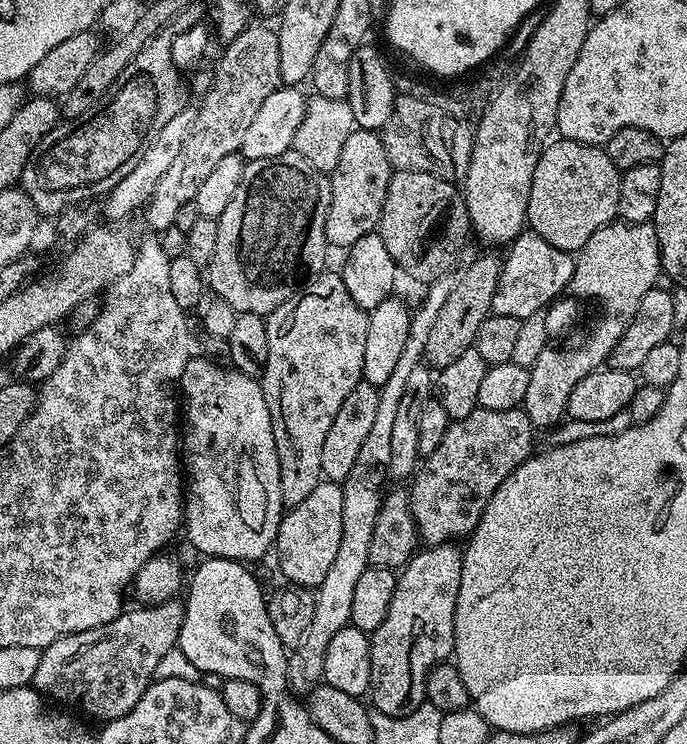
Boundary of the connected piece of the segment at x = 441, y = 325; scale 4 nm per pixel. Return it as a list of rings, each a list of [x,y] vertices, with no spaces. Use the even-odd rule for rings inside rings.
[[[499,255],[480,256],[457,278],[456,285],[448,288],[448,297],[442,311],[434,326],[430,326],[430,334],[426,337],[423,359],[429,369],[439,370],[450,366],[450,362],[456,361],[475,345],[478,326],[482,326],[484,319],[492,312],[492,299],[494,290],[498,290],[501,263]]]

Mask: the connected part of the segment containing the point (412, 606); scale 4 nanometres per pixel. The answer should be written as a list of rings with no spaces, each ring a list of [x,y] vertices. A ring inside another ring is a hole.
[[[455,543],[437,544],[417,551],[396,577],[394,598],[378,630],[370,634],[370,697],[377,713],[398,716],[408,694],[408,646],[412,620],[428,606],[456,606],[462,582],[464,553]]]

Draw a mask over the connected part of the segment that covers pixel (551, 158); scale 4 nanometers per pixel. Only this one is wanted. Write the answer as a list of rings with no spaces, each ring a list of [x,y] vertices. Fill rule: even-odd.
[[[563,138],[553,139],[541,151],[538,166],[534,166],[527,227],[546,238],[550,246],[558,246],[558,250],[573,254],[579,252],[586,242],[590,242],[594,230],[602,230],[602,226],[617,219],[620,173],[603,147]]]

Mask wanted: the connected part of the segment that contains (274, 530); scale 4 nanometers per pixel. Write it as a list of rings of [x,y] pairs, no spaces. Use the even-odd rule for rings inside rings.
[[[189,359],[188,364],[182,370],[182,378],[180,379],[178,388],[182,393],[182,404],[188,407],[188,433],[182,436],[182,468],[186,473],[186,495],[182,500],[184,510],[183,527],[188,528],[188,540],[197,548],[198,551],[204,552],[205,557],[217,556],[218,558],[226,558],[227,560],[238,560],[241,562],[249,562],[248,560],[260,560],[264,555],[269,555],[270,549],[276,543],[276,535],[278,534],[278,526],[280,525],[281,513],[279,511],[272,512],[272,504],[268,501],[268,488],[264,485],[264,480],[260,477],[260,468],[256,463],[259,460],[268,460],[268,476],[272,482],[279,481],[280,467],[278,466],[278,454],[274,446],[274,430],[270,422],[270,410],[266,406],[266,398],[264,391],[260,389],[260,382],[257,377],[242,374],[231,366],[223,368],[220,364],[215,364],[212,360],[196,360]]]

